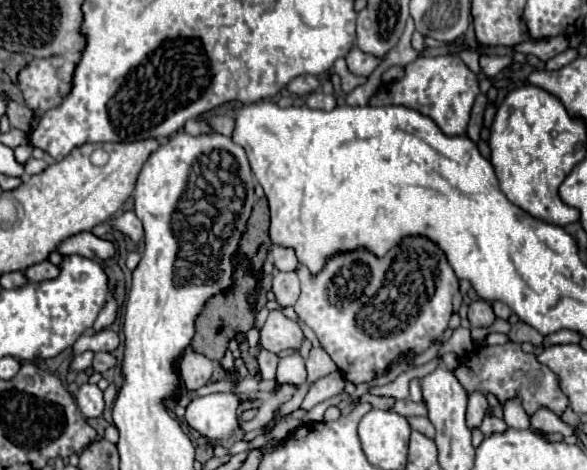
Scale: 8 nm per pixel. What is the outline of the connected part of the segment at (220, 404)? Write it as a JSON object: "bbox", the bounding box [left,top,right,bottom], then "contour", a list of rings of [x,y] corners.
{"bbox":[185,393,243,441],"contour":[[[211,393],[197,397],[187,407],[185,421],[201,435],[223,441],[233,437],[239,427],[237,409],[241,403],[243,399],[233,393]]]}

